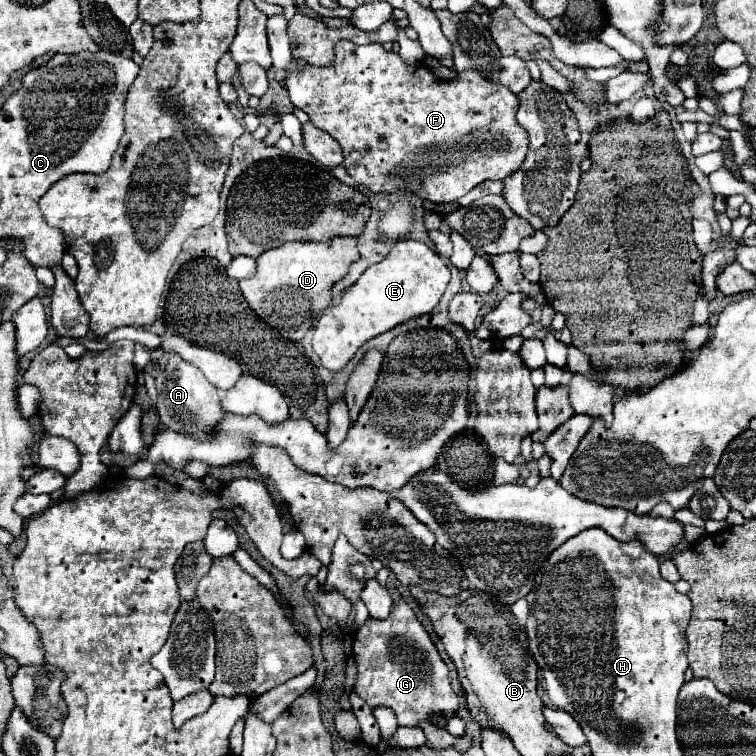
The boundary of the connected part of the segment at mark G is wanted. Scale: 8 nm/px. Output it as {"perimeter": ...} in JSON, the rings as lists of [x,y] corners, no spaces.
{"perimeter":[[[406,602],[392,604],[392,612],[386,620],[368,618],[366,624],[358,626],[352,652],[358,664],[354,692],[370,708],[384,706],[394,710],[398,726],[418,726],[420,722],[434,724],[436,718],[448,720],[458,712],[460,702],[450,686],[448,666]]]}

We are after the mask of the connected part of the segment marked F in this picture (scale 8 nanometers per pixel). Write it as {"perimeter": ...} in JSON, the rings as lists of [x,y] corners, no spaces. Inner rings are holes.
{"perimeter":[[[348,40],[334,44],[334,62],[330,66],[306,66],[288,70],[282,80],[290,102],[302,108],[310,122],[328,132],[342,148],[342,166],[370,192],[394,194],[398,190],[442,204],[456,202],[486,180],[504,180],[516,172],[528,152],[528,132],[516,122],[518,96],[502,84],[462,70],[452,80],[440,80],[424,62],[406,64],[396,52],[386,52],[382,44],[358,46]]]}

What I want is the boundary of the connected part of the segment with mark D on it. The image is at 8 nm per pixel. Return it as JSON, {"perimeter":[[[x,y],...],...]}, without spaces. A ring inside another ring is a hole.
{"perimeter":[[[332,238],[326,242],[286,242],[278,248],[272,248],[258,256],[258,272],[250,280],[242,280],[240,288],[250,304],[250,308],[272,328],[276,328],[288,340],[302,340],[308,328],[312,326],[314,318],[318,318],[326,306],[332,302],[332,286],[348,274],[352,262],[360,258],[356,248],[356,238]]]}

